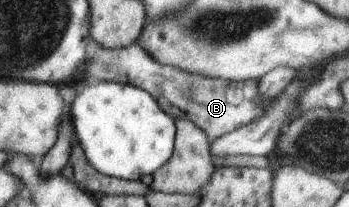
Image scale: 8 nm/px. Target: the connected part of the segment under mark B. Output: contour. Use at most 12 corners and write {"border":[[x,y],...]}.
{"border":[[137,42],[102,46],[82,78],[131,83],[214,143],[273,100],[158,63]]}

